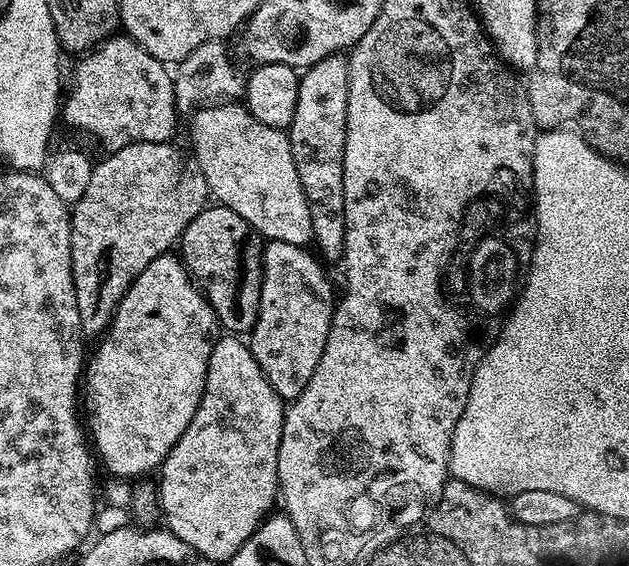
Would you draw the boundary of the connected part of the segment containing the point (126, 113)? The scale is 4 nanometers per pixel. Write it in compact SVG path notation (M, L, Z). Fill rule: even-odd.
M115 35L85 52L72 75L72 89L62 103L62 119L94 137L107 152L132 143L167 143L173 140L178 112L175 107L173 74L152 54L125 35Z

